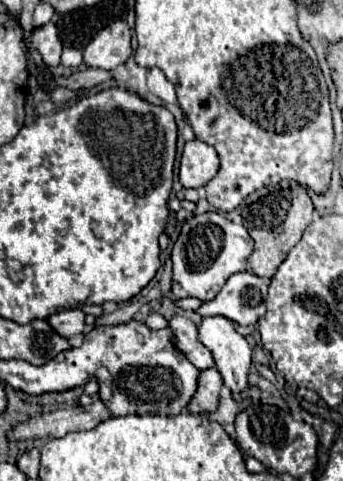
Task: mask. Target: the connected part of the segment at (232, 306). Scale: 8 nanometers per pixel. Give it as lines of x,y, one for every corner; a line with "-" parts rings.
238,272
228,278
214,300
204,302
196,312
202,318
224,316
240,326
250,326
266,314
266,290
264,278
252,272

